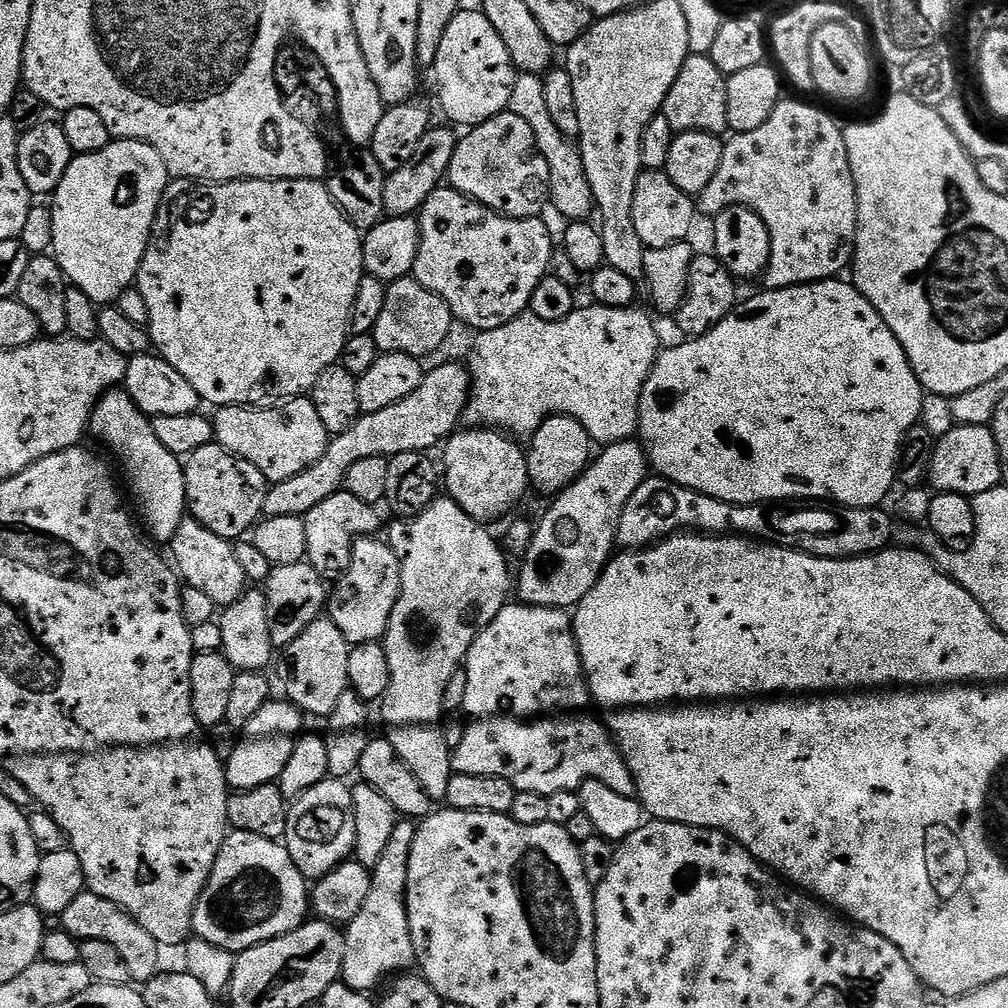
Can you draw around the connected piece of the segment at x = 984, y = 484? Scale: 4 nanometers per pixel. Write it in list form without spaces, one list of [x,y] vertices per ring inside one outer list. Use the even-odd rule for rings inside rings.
[[[962,424],[952,428],[950,434],[939,437],[926,480],[936,492],[953,492],[969,498],[997,487],[1002,480],[1000,455],[991,427]]]

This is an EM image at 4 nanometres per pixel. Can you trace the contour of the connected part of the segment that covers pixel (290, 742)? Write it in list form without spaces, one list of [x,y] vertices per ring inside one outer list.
[[[273,698],[268,701],[266,706],[262,706],[262,710],[258,710],[258,714],[254,714],[254,718],[250,718],[248,725],[239,733],[234,754],[230,754],[230,758],[224,765],[229,789],[245,792],[246,790],[254,790],[254,786],[277,783],[282,770],[286,770],[286,762],[290,762],[290,754],[301,735],[302,729],[300,727],[304,724],[303,719],[305,720],[305,717],[300,709],[284,698]]]

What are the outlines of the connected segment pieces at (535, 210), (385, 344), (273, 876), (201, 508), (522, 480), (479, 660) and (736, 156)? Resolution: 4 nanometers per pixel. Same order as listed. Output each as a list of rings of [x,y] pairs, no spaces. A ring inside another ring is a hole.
[[[507,110],[499,112],[494,118],[476,125],[459,137],[452,161],[448,167],[447,183],[476,200],[490,210],[500,212],[503,216],[513,216],[516,220],[539,217],[540,211],[550,204],[550,166],[546,166],[546,158],[538,150],[538,142],[534,138],[534,130],[518,114]]]
[[[414,278],[393,280],[388,284],[386,306],[382,306],[374,335],[381,352],[401,352],[417,358],[428,358],[445,341],[453,321],[451,310],[446,302],[442,302],[442,298],[438,298],[438,294],[426,290],[426,286]]]
[[[229,831],[222,850],[214,862],[214,870],[194,906],[192,930],[199,939],[210,942],[222,950],[239,954],[267,940],[290,934],[310,916],[310,884],[294,866],[287,847],[280,840],[271,840],[249,832]]]
[[[215,442],[202,446],[202,450],[194,450],[194,454],[183,461],[183,466],[187,511],[191,519],[218,534],[218,538],[233,542],[255,529],[264,516],[264,503],[270,487],[270,481],[264,477],[262,470],[258,470],[258,466],[226,451]]]
[[[468,426],[453,432],[443,445],[443,491],[447,499],[482,525],[492,526],[495,520],[510,515],[520,499],[530,492],[528,457],[525,449],[515,443],[519,444],[511,435],[497,429]]]
[[[519,602],[505,604],[494,622],[483,625],[477,632],[462,671],[466,674],[462,712],[467,723],[462,746],[452,753],[453,773],[506,778],[517,792],[543,796],[576,792],[587,780],[606,782],[614,794],[636,796],[636,783],[620,757],[620,749],[603,719],[594,711],[592,694],[580,665],[576,635],[572,633],[572,616],[565,609]]]
[[[781,99],[780,103],[774,106],[774,114],[758,130],[749,132],[737,132],[725,143],[722,150],[722,162],[718,162],[718,170],[714,178],[710,178],[710,186],[702,190],[698,197],[698,212],[701,217],[715,218],[722,210],[742,206],[754,210],[762,222],[766,222],[766,230],[770,230],[770,262],[762,277],[763,287],[771,290],[774,288],[793,288],[799,284],[814,284],[818,280],[831,280],[841,275],[840,271],[844,267],[853,263],[856,254],[856,227],[858,226],[858,194],[856,193],[856,183],[854,174],[850,170],[850,158],[846,154],[846,142],[844,141],[844,128],[836,125],[836,120],[832,116],[827,116],[820,108],[815,108],[812,104],[803,104],[800,100]]]

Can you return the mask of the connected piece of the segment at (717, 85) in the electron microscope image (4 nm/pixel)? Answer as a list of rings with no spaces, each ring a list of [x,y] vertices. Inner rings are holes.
[[[689,55],[678,78],[674,78],[674,86],[670,86],[666,94],[662,115],[676,132],[705,132],[723,137],[729,131],[726,118],[727,85],[727,79],[718,66],[714,66],[711,55]]]

